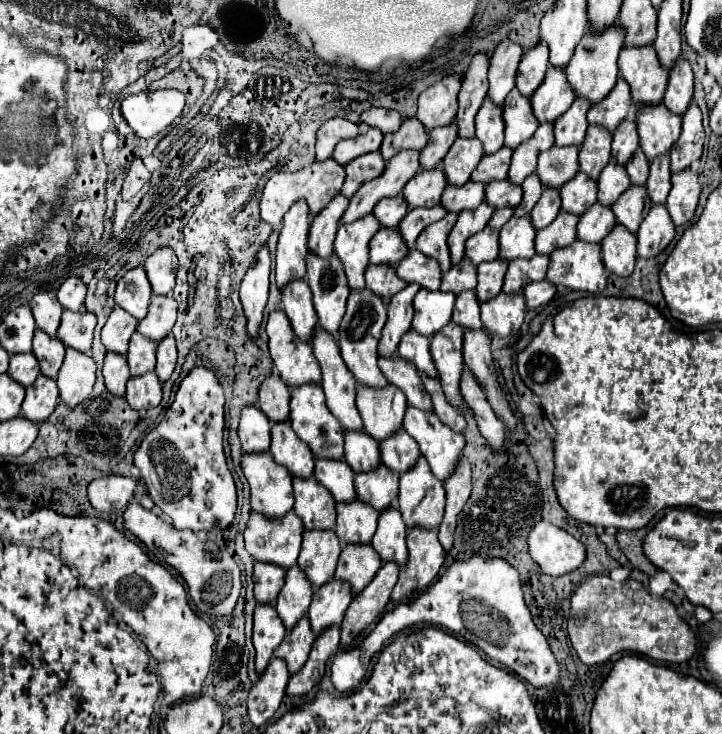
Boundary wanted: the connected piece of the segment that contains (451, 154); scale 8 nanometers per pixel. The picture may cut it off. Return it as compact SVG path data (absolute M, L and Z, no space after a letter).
M476 138L456 140L442 160L442 172L446 174L448 184L464 186L470 180L470 174L474 172L482 156L484 156L482 144Z

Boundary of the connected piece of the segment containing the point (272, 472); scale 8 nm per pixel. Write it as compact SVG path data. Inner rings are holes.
M270 452L244 454L242 472L250 484L252 510L266 518L282 518L294 506L294 490L290 472L276 464Z

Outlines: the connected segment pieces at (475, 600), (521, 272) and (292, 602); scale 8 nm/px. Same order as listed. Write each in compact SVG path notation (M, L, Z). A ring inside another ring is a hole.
M474 556L464 562L454 562L418 600L412 604L400 604L394 612L388 612L360 642L360 646L340 652L332 662L334 688L342 696L354 692L364 680L372 656L378 654L394 634L412 626L438 626L478 646L486 656L498 660L506 668L512 668L514 674L536 688L554 686L560 682L560 664L548 640L532 620L532 614L524 602L518 572L506 560L482 560Z
M534 256L530 260L516 258L508 264L508 272L504 278L502 292L506 294L518 294L524 290L526 284L530 282L540 282L546 278L546 268L548 268L548 256Z
M298 566L286 572L286 584L276 600L276 612L290 632L308 612L312 602L312 586Z

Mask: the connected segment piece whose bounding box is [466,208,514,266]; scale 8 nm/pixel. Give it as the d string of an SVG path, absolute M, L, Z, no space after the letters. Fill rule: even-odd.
M512 208L496 210L488 226L480 234L468 238L466 256L474 266L478 266L480 262L492 262L498 258L498 232L512 218L512 214L514 214Z

